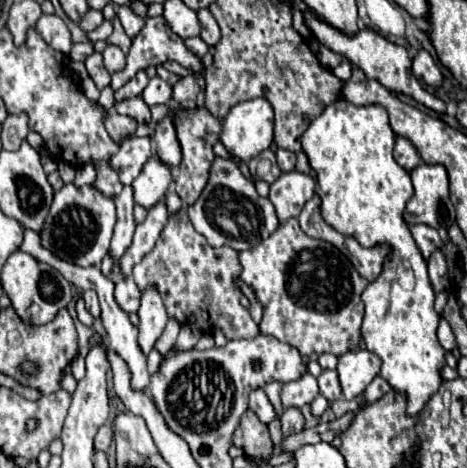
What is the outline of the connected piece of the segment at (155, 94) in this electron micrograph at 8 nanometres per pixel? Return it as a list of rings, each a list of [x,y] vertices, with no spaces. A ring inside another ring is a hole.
[[[151,78],[147,88],[141,92],[141,98],[147,106],[169,104],[171,102],[171,86],[161,78]]]

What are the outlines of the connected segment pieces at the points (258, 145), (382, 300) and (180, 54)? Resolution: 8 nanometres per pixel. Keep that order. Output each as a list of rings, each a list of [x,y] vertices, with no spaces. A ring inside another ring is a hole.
[[[253,98],[247,102],[237,104],[231,108],[227,118],[223,120],[223,132],[221,132],[221,142],[225,148],[233,154],[233,160],[243,160],[247,162],[253,156],[259,156],[263,150],[267,150],[273,142],[273,108],[269,100],[265,98]]]
[[[333,102],[325,108],[321,116],[317,116],[309,128],[301,136],[303,152],[309,158],[311,168],[319,180],[319,196],[321,196],[321,214],[325,222],[345,236],[355,236],[355,240],[365,246],[389,244],[391,256],[383,264],[383,272],[377,280],[373,280],[363,292],[365,318],[361,326],[361,334],[365,338],[367,350],[375,352],[381,358],[381,378],[399,394],[405,394],[407,416],[417,416],[429,398],[439,390],[443,376],[441,368],[445,366],[445,348],[437,340],[437,324],[439,314],[433,308],[435,292],[429,284],[427,262],[421,252],[417,252],[417,244],[409,232],[409,226],[403,220],[405,204],[413,196],[413,184],[405,168],[401,168],[393,158],[395,134],[389,126],[387,110],[383,106],[353,106],[349,102]]]
[[[155,16],[155,18],[147,18],[147,24],[145,28],[133,38],[133,46],[127,54],[127,64],[123,70],[119,72],[113,72],[111,74],[111,86],[113,90],[121,88],[121,84],[125,84],[125,80],[129,80],[129,76],[135,76],[139,70],[147,70],[151,66],[157,66],[157,64],[165,64],[165,62],[179,62],[181,66],[185,66],[189,72],[193,72],[195,76],[203,76],[205,74],[205,66],[203,66],[203,60],[199,56],[195,56],[179,36],[173,36],[173,32],[169,32],[169,26],[165,24],[165,20],[161,20],[161,16]]]

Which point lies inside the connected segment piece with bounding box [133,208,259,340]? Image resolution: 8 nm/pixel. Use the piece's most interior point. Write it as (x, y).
(197, 282)

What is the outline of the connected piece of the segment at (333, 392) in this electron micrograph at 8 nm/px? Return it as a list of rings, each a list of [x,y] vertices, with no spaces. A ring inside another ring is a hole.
[[[323,370],[321,376],[317,378],[317,382],[319,382],[321,394],[329,402],[341,398],[341,384],[339,384],[339,378],[337,378],[337,370]]]

